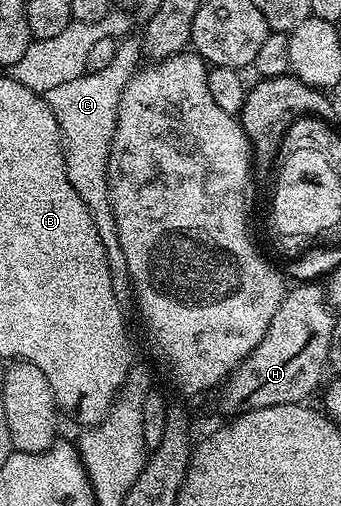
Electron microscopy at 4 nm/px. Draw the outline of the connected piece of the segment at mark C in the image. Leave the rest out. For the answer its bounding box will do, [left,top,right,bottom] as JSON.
[46,35,142,303]

